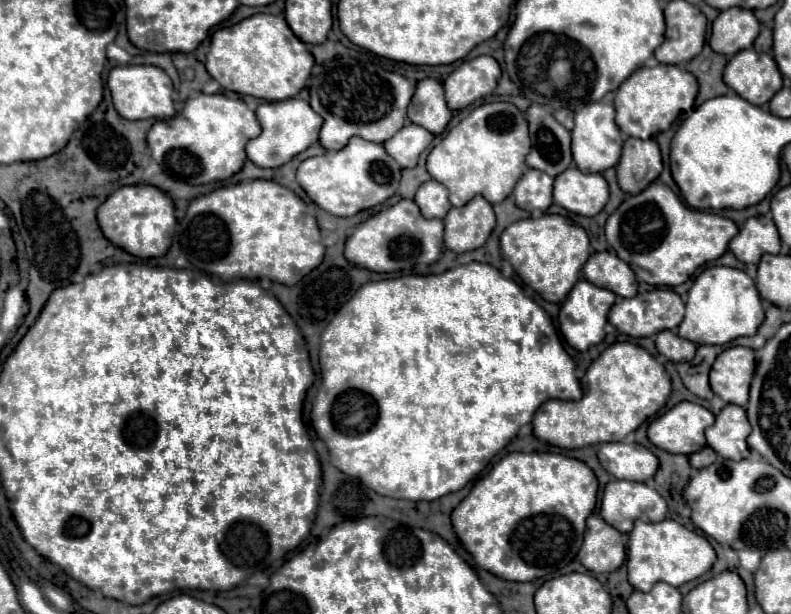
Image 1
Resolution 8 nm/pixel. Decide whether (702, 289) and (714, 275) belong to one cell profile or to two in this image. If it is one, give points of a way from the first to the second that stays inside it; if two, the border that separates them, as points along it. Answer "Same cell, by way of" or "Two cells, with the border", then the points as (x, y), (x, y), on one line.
Same cell, by way of (705, 276)

